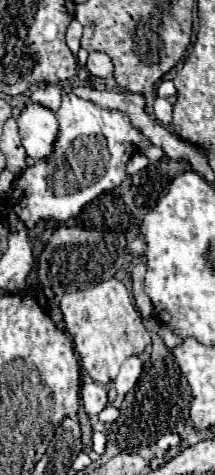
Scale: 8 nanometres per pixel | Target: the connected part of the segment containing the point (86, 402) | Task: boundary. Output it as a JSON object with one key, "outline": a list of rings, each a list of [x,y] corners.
{"outline":[[[88,381],[82,385],[82,405],[88,415],[98,415],[108,405],[108,391],[104,385]]]}

